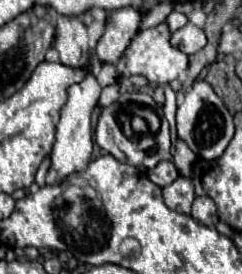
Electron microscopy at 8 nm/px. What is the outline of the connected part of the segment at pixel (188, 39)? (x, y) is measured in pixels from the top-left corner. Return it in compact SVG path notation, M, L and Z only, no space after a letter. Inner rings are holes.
M187 24L179 30L175 30L171 34L171 44L179 46L179 50L183 50L185 54L195 54L197 50L201 50L207 43L207 38L203 30L199 30L193 24ZM195 40L199 40L199 44L195 44Z

